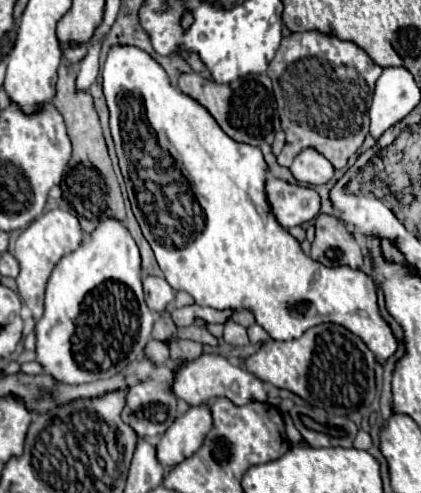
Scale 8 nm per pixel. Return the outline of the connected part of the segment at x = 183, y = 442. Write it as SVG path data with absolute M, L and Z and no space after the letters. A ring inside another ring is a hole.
M207 404L191 406L179 416L157 444L157 458L163 466L175 466L195 454L211 430L211 410Z

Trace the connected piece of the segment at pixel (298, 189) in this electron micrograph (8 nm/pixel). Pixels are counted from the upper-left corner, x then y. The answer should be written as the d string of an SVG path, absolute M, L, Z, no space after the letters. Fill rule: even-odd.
M269 178L265 190L271 210L283 228L301 226L303 222L313 220L321 210L319 194L309 186L293 186L289 182Z

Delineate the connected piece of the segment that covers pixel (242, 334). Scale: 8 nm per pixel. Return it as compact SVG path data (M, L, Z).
M227 322L225 324L225 332L223 332L223 340L227 344L233 344L233 346L245 346L249 344L249 338L247 338L247 330L235 322Z

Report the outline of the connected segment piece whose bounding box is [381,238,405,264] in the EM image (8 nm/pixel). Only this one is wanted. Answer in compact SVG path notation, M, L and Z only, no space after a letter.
M383 238L381 240L381 250L383 250L383 256L391 262L401 262L401 264L405 262L405 256L403 256L403 252L399 252L399 248L395 248L395 242Z

